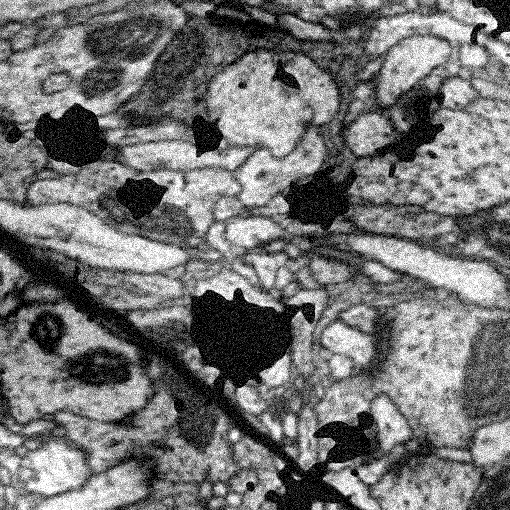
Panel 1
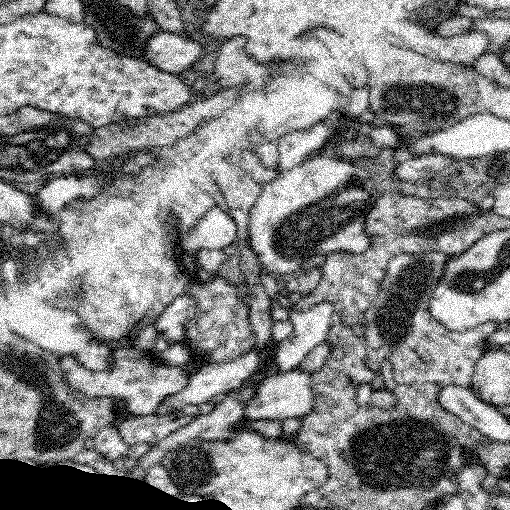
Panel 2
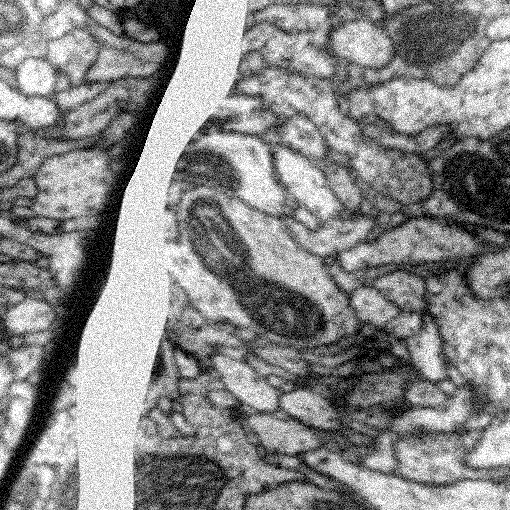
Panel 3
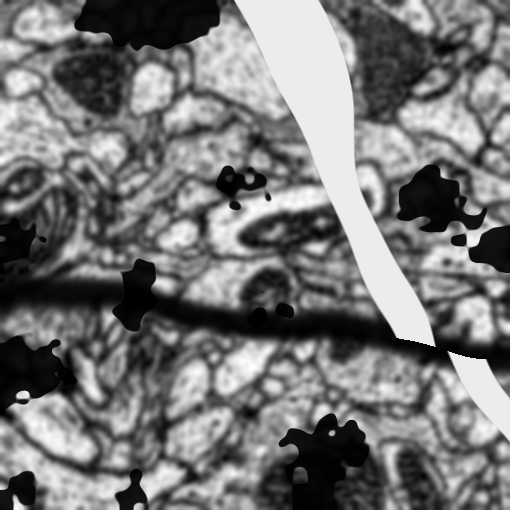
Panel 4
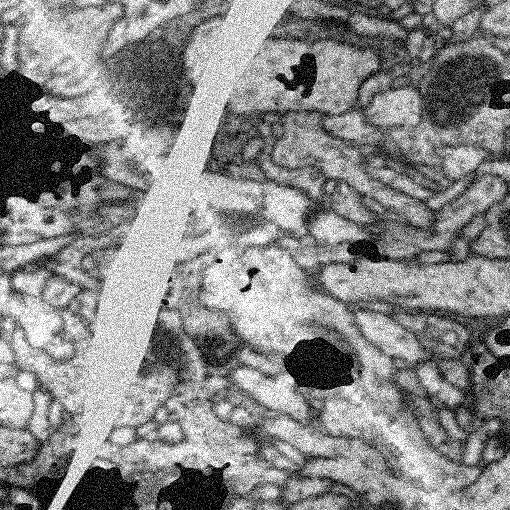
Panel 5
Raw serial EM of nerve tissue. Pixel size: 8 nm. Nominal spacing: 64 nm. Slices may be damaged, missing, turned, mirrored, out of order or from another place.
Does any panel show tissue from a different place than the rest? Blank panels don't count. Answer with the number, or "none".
none

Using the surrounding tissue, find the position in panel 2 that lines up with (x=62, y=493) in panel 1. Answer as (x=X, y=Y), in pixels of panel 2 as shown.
(x=487, y=403)

